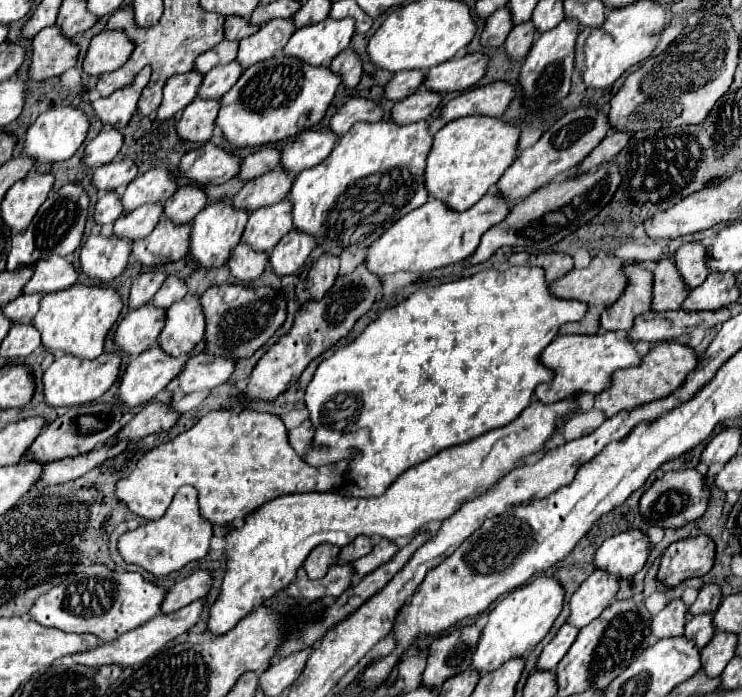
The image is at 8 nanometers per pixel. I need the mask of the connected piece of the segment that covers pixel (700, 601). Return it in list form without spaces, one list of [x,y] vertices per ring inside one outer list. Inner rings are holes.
[[[715,583],[703,585],[699,591],[697,601],[689,607],[689,615],[701,615],[701,613],[715,613],[721,603],[721,587]]]

